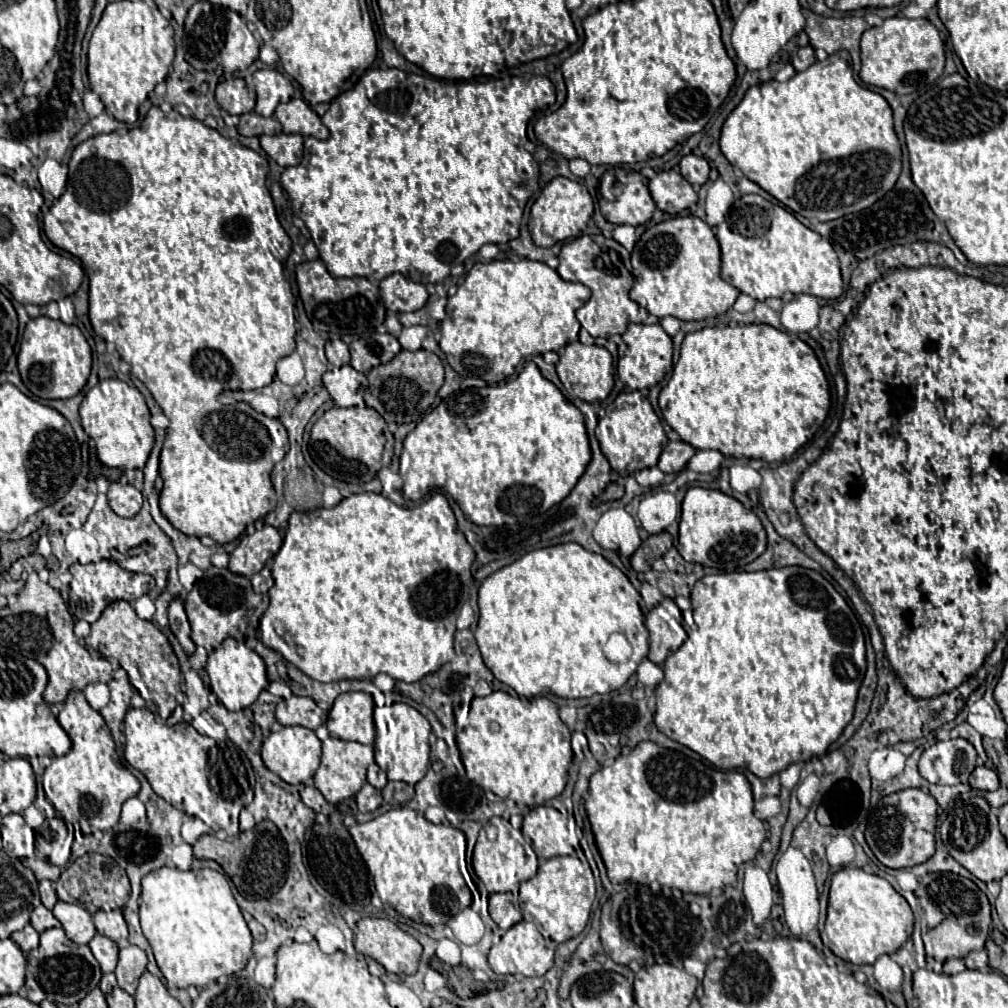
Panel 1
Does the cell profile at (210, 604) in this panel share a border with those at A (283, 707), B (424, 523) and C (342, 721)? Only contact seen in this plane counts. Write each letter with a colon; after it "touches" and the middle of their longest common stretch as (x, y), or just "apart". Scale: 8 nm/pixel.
A: apart
B: touches (262, 614)
C: apart

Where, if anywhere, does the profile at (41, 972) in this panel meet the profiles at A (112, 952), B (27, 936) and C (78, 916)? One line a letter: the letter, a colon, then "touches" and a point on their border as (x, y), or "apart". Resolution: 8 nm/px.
A: touches (95, 958)
B: touches (38, 944)
C: touches (71, 939)

